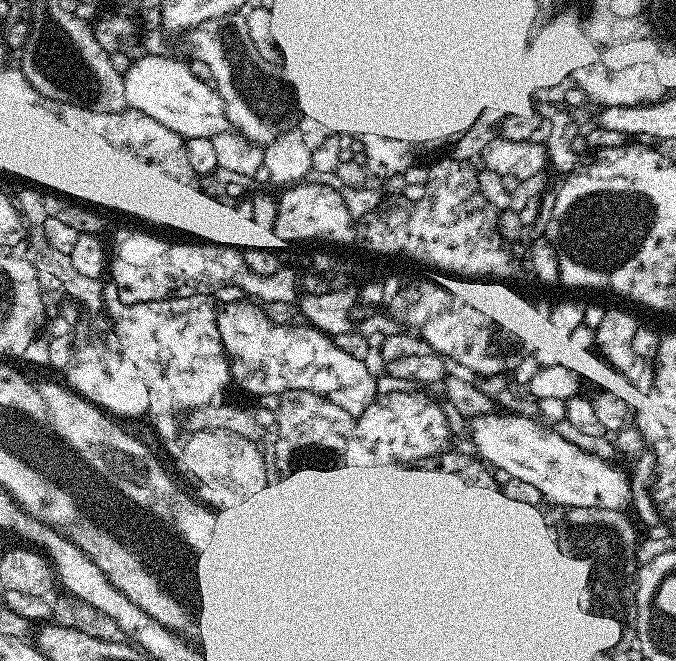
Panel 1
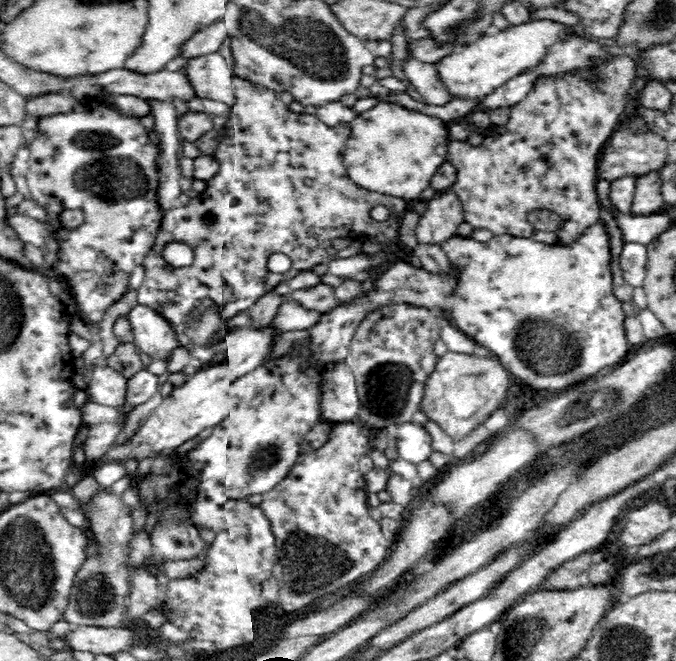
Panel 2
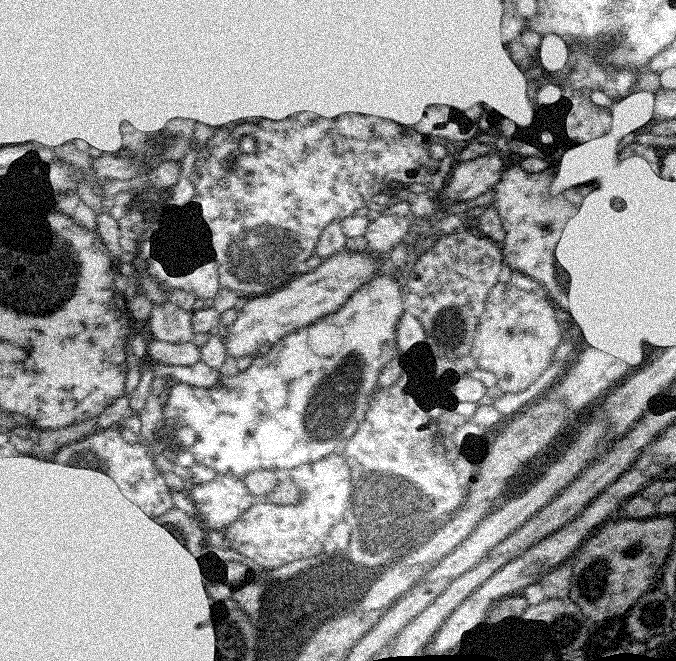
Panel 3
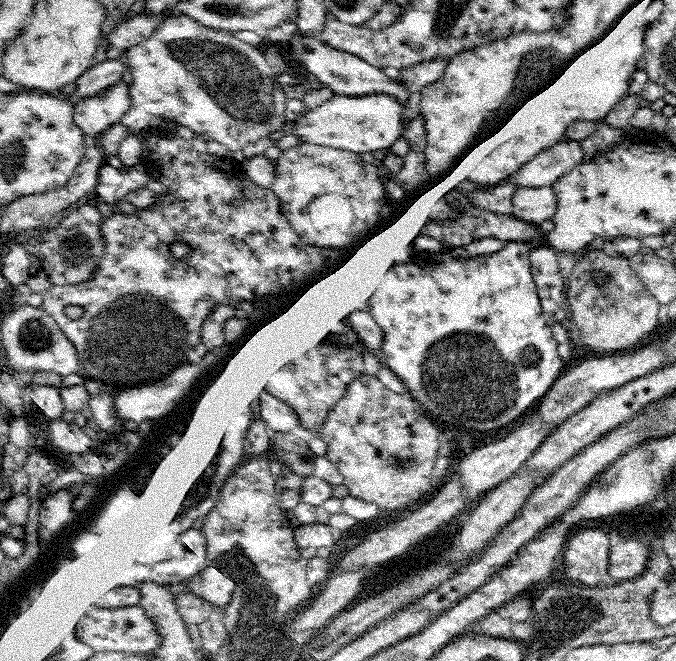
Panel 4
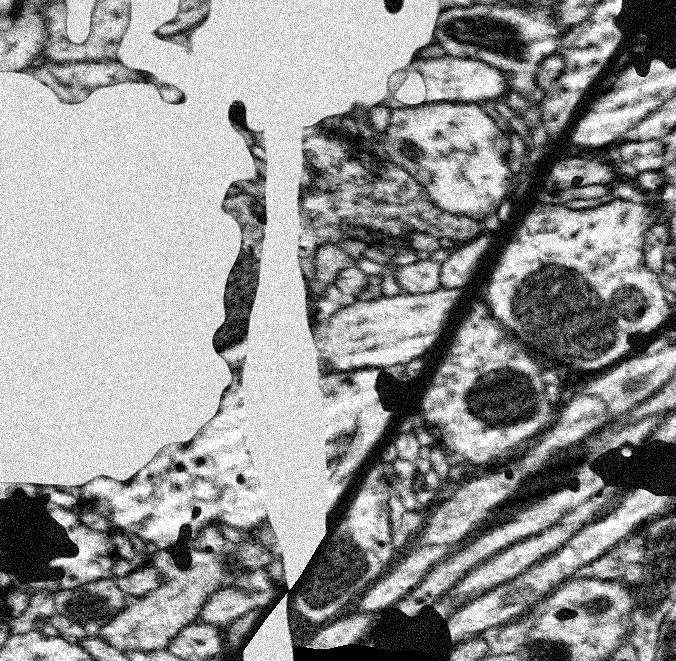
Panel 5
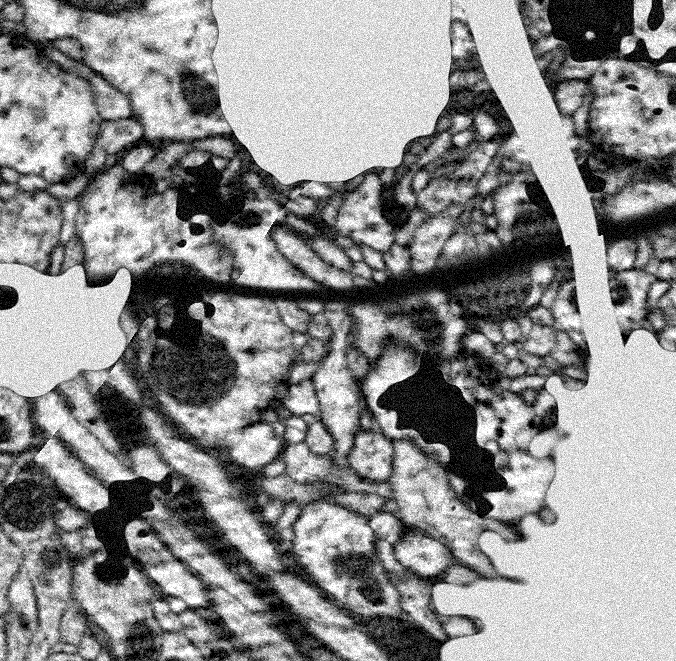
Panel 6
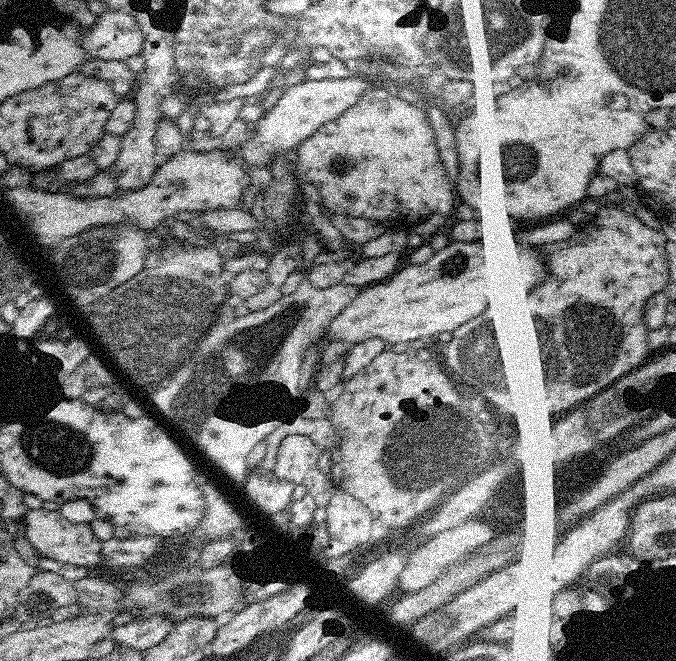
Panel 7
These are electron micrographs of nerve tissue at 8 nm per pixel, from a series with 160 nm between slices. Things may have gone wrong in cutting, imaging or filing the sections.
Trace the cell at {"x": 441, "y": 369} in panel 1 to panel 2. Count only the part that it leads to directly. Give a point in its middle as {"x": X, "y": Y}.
{"x": 322, "y": 299}

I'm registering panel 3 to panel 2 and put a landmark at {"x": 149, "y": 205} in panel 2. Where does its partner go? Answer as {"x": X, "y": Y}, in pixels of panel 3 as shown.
{"x": 191, "y": 138}

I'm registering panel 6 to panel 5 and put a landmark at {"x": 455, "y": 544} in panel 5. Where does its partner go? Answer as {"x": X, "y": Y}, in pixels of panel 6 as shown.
{"x": 220, "y": 520}

